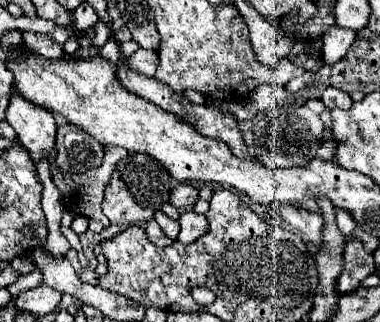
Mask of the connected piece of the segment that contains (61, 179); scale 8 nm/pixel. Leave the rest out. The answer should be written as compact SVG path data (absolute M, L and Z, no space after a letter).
M104 146L104 158L102 158L102 164L96 166L96 168L90 168L82 174L72 174L72 172L64 172L64 170L58 170L58 166L50 166L50 174L52 174L52 182L54 186L58 188L60 196L62 196L62 204L66 210L74 212L74 214L80 214L80 216L86 216L86 218L92 218L92 220L98 220L102 222L104 228L110 226L108 218L104 216L102 212L102 196L104 196L104 188L106 184L110 182L110 176L114 172L114 166L118 164L118 160L126 158L128 156L128 150L118 150L118 146Z

